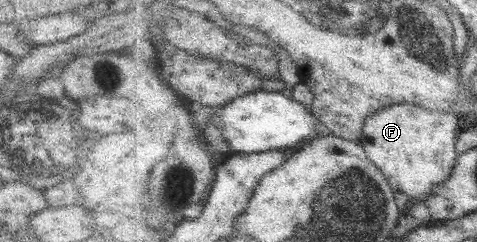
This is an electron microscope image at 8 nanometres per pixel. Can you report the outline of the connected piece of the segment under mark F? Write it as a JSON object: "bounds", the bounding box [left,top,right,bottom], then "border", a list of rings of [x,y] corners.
{"bounds":[362,104,461,201],"border":[[[397,104],[373,113],[365,125],[362,145],[369,158],[380,166],[395,190],[407,194],[413,201],[427,201],[435,189],[453,175],[458,157],[461,113],[453,109],[427,109],[413,104]]]}

